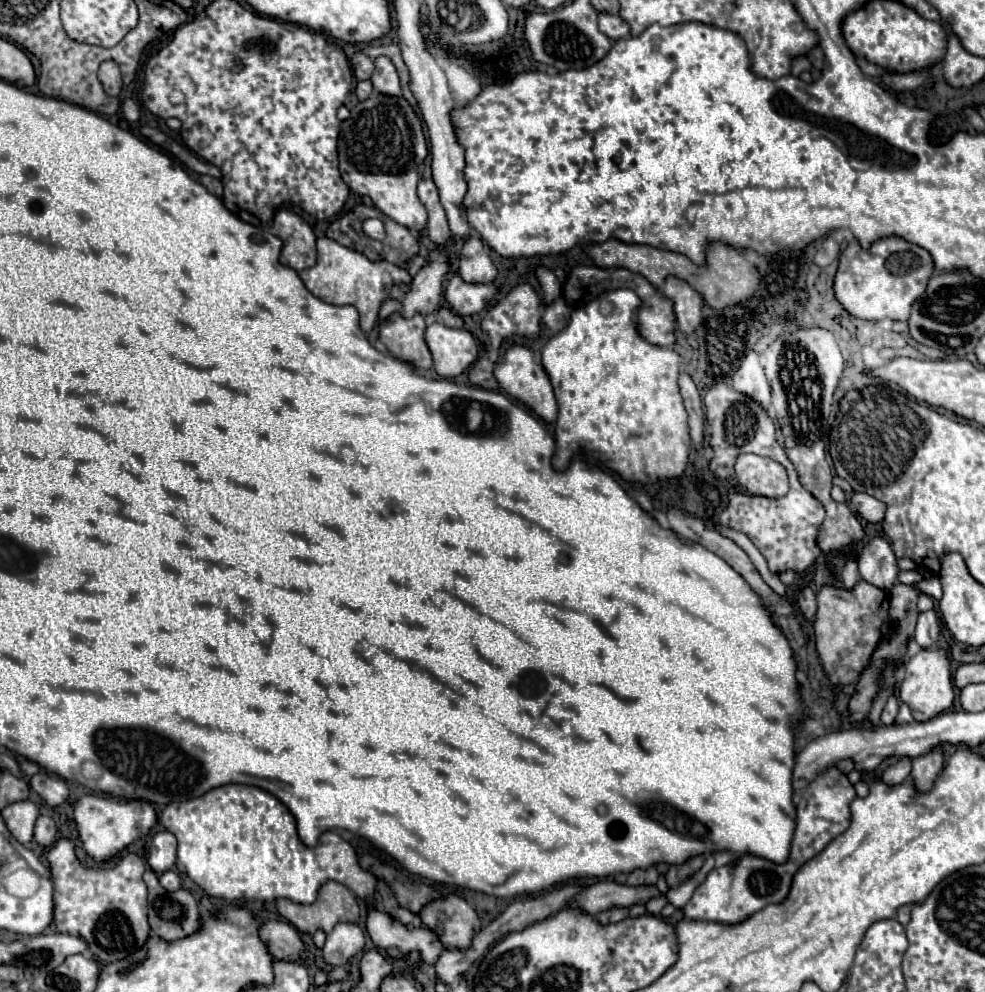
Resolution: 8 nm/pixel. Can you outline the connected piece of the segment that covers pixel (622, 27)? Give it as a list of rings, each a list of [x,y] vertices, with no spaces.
[[[602,12],[598,16],[598,26],[610,40],[618,40],[618,38],[624,38],[624,36],[630,34],[628,22],[624,18],[620,18],[620,16],[614,16],[614,14]]]

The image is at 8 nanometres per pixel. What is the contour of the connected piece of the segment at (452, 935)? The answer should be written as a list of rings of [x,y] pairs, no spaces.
[[[450,894],[428,902],[420,912],[426,928],[438,934],[448,950],[468,950],[474,936],[480,932],[480,918],[476,910],[460,896]]]

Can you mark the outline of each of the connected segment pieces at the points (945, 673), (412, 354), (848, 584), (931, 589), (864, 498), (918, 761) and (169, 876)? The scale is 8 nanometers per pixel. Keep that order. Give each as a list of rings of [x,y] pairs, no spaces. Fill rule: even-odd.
[[[934,648],[934,650],[916,652],[908,660],[904,670],[906,672],[900,684],[900,700],[910,706],[916,722],[928,722],[952,706],[954,692],[952,692],[952,682],[950,682],[950,664],[944,650]]]
[[[400,314],[388,316],[384,322],[380,322],[380,342],[388,348],[388,352],[416,368],[430,368],[432,356],[424,342],[424,318],[420,314],[412,318],[402,318]]]
[[[850,560],[844,570],[842,570],[842,580],[844,580],[844,588],[848,590],[854,590],[856,582],[858,582],[858,566],[856,566],[856,560]]]
[[[937,577],[923,579],[914,588],[933,597],[936,601],[939,601],[943,595],[942,587]]]
[[[854,494],[850,500],[854,512],[858,512],[868,522],[882,522],[886,506],[870,494]]]
[[[936,748],[930,754],[918,756],[912,760],[912,784],[918,794],[932,790],[936,778],[942,772],[942,748]]]
[[[168,870],[168,872],[160,874],[160,884],[166,890],[178,890],[180,888],[180,874],[174,872],[174,870]]]

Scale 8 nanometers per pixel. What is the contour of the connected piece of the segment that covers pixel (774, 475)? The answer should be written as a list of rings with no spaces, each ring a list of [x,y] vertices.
[[[742,454],[736,462],[736,478],[748,494],[782,498],[788,492],[788,476],[778,462],[756,454]]]

